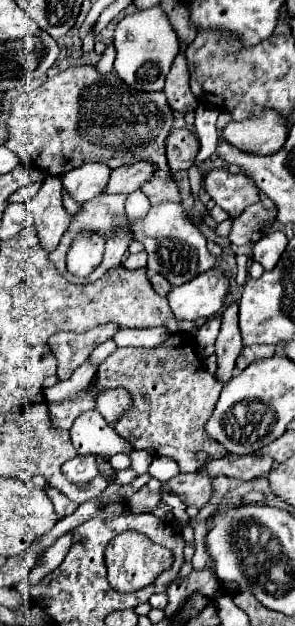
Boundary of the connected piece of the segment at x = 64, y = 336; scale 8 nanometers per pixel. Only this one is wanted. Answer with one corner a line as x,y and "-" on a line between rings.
107,323
107,325
99,325
89,329
87,333
55,333
51,335
51,347
57,347
57,377
59,381
67,381
73,371
89,359
89,355
93,353
93,349
101,343
105,343
107,339
111,339
115,333
119,331
119,327
115,323

